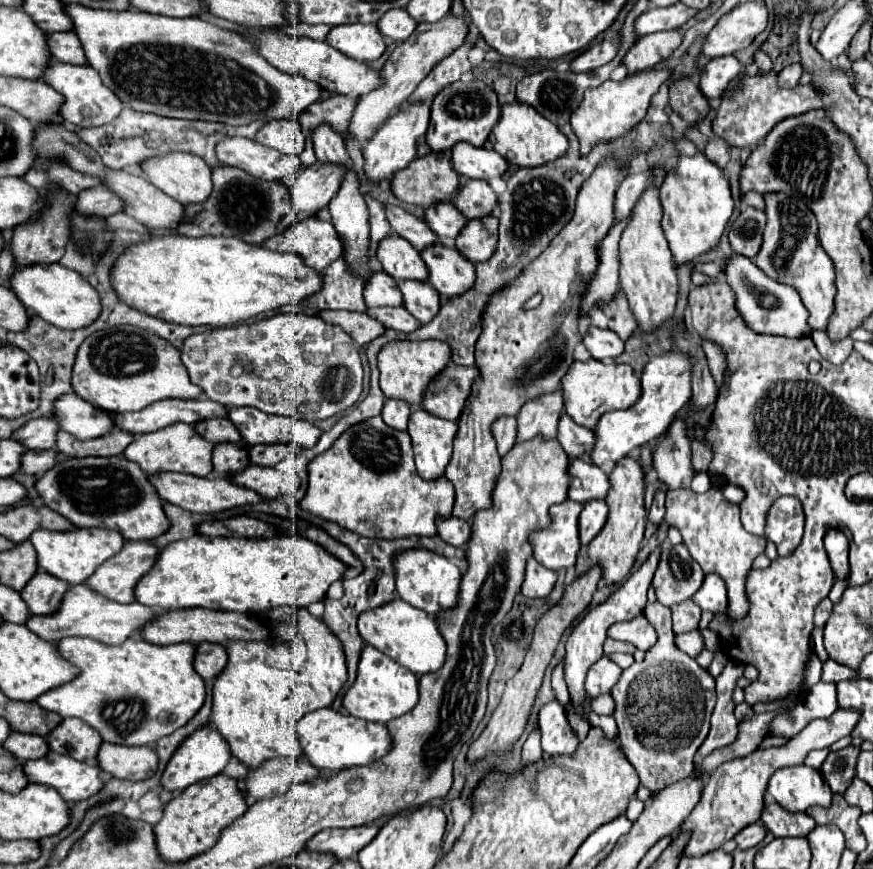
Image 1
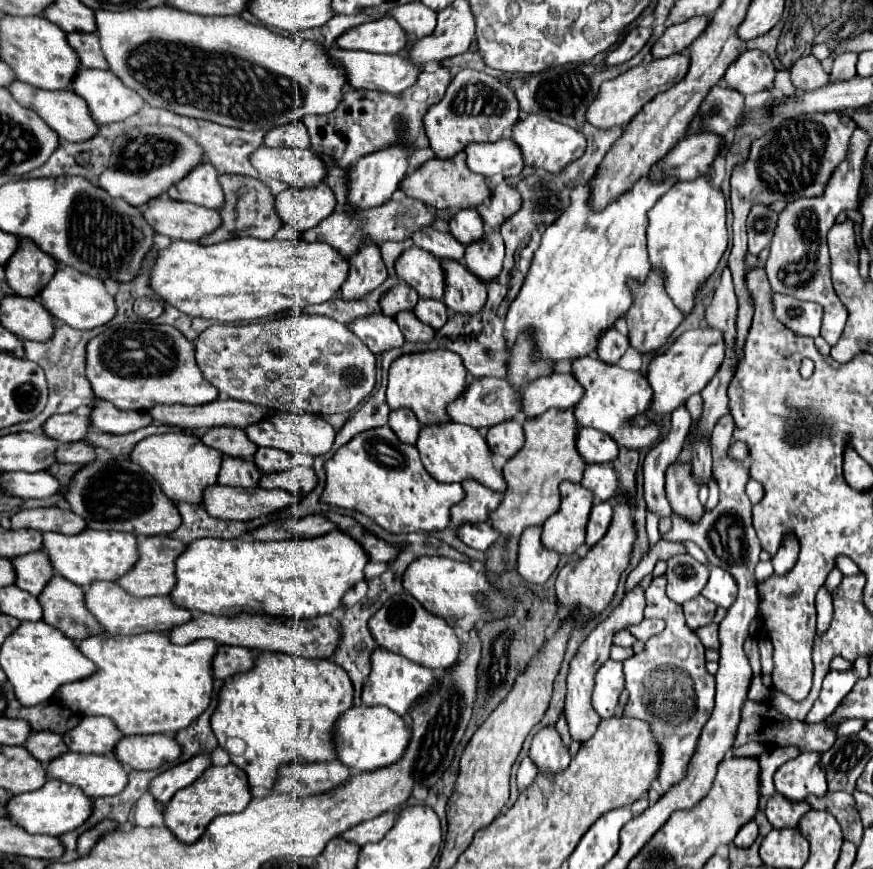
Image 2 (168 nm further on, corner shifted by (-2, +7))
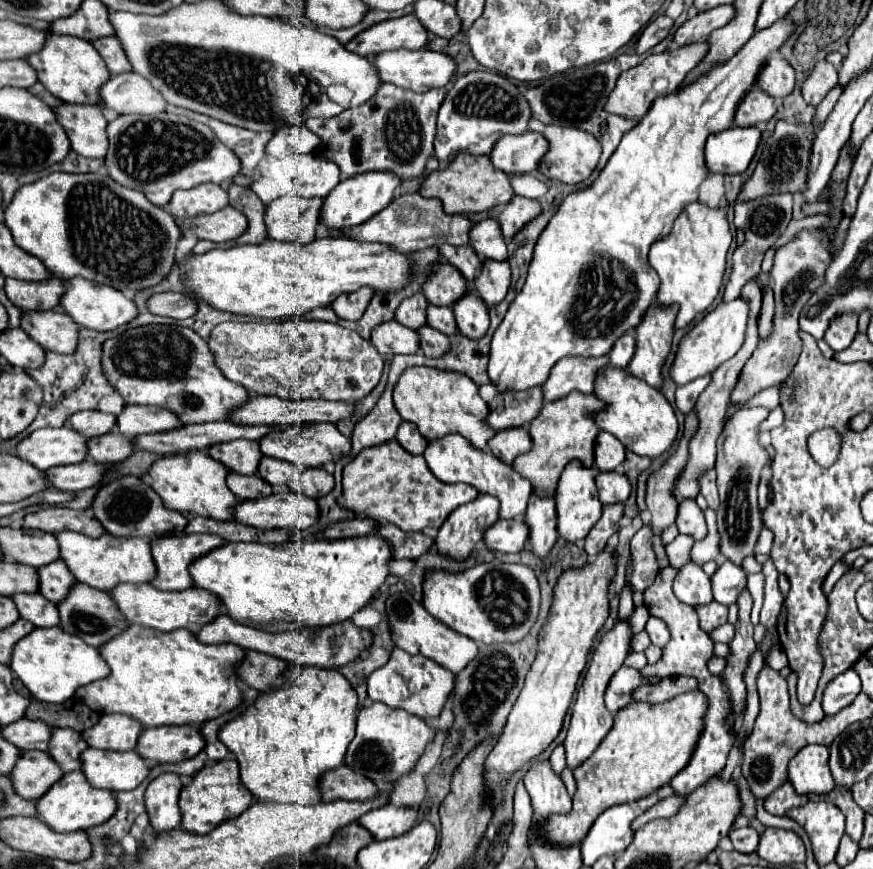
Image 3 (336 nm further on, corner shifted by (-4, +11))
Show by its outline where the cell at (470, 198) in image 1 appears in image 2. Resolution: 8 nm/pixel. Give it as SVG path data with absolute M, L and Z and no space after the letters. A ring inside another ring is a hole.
M502 182L492 188L492 198L488 198L488 202L482 202L480 206L476 206L476 210L480 212L480 216L488 228L498 228L504 222L504 218L512 216L520 208L520 204L522 204L520 194L516 194L514 188L510 188L506 182Z

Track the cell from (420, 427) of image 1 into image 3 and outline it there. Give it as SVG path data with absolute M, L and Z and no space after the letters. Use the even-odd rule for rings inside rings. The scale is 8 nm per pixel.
M450 434L448 438L440 438L438 442L430 442L424 452L424 458L426 458L430 470L434 472L434 476L440 478L442 482L446 482L446 484L464 482L464 484L474 486L482 494L496 496L500 500L500 510L498 510L500 518L520 518L526 514L528 498L532 492L530 480L522 478L512 466L498 462L498 458L494 458L490 452L476 450L462 436Z

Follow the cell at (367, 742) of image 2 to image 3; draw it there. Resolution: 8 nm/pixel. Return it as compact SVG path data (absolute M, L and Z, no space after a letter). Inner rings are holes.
M380 702L368 704L358 712L358 730L346 752L346 766L364 774L372 782L396 782L400 776L410 774L416 768L434 736L436 730L432 726L402 708L390 708Z

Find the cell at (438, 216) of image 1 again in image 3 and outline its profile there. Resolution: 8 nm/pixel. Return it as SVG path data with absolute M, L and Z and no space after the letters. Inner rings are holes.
M482 220L474 224L470 230L470 246L482 256L490 260L508 260L506 240L500 232L500 226L496 220Z

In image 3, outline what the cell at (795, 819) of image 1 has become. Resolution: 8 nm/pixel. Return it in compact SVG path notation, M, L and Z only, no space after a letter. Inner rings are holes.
M786 782L764 800L764 808L774 816L784 816L786 810L796 808L796 806L804 806L806 802L808 802L808 796L796 794L794 786L790 782Z

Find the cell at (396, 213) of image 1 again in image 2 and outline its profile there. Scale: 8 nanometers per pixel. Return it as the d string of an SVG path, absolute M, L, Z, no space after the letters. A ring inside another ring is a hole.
M420 230L420 234L412 234L412 240L418 248L424 248L436 258L452 258L458 262L462 262L464 258L464 246L460 246L460 242L456 242L450 232Z

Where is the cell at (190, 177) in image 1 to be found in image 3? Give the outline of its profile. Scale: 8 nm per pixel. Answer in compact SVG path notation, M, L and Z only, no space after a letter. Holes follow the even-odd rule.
M200 184L192 190L176 190L170 200L170 212L180 220L212 214L224 206L228 206L228 194L218 184Z

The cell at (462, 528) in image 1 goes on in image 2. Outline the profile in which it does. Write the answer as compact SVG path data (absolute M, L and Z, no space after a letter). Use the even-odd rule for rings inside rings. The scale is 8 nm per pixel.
M464 522L464 526L458 526L456 528L456 536L470 548L474 550L488 550L490 544L498 538L498 532L488 526L486 522L476 522L476 524L470 524L470 522Z

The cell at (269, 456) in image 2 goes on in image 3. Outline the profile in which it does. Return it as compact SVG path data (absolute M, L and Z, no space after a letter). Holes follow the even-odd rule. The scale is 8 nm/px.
M264 456L260 460L258 474L270 486L288 486L300 474L300 470L290 462L282 462L282 460L274 460L274 458Z

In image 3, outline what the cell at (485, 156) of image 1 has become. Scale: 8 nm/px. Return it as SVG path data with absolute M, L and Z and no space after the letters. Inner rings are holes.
M528 130L526 134L500 138L490 152L490 160L506 174L524 174L536 170L546 152L546 138L538 132Z

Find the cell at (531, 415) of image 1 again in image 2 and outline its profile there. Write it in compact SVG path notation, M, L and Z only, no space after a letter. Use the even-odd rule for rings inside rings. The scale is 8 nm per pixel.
M572 374L544 376L532 380L522 394L522 414L526 418L536 418L550 408L568 410L582 398L584 388Z

